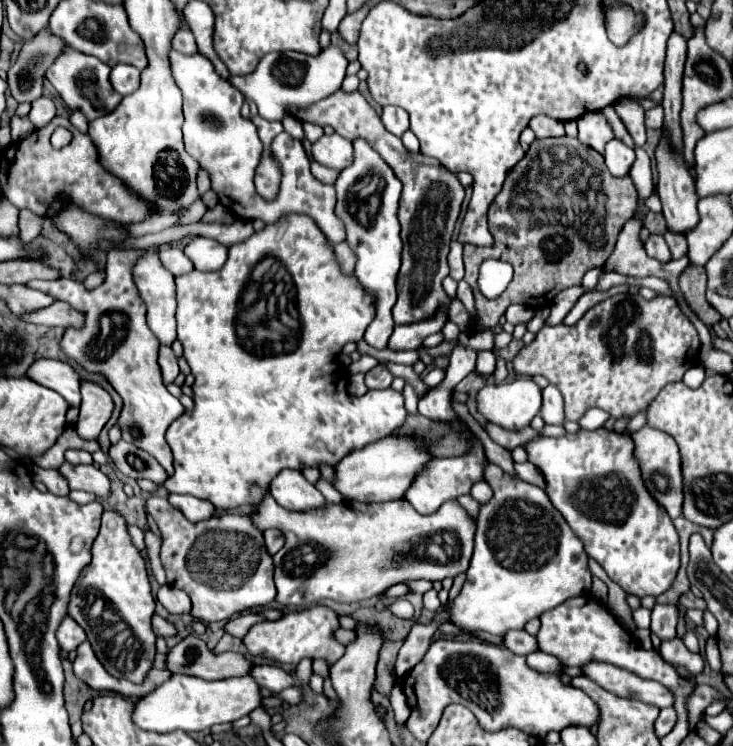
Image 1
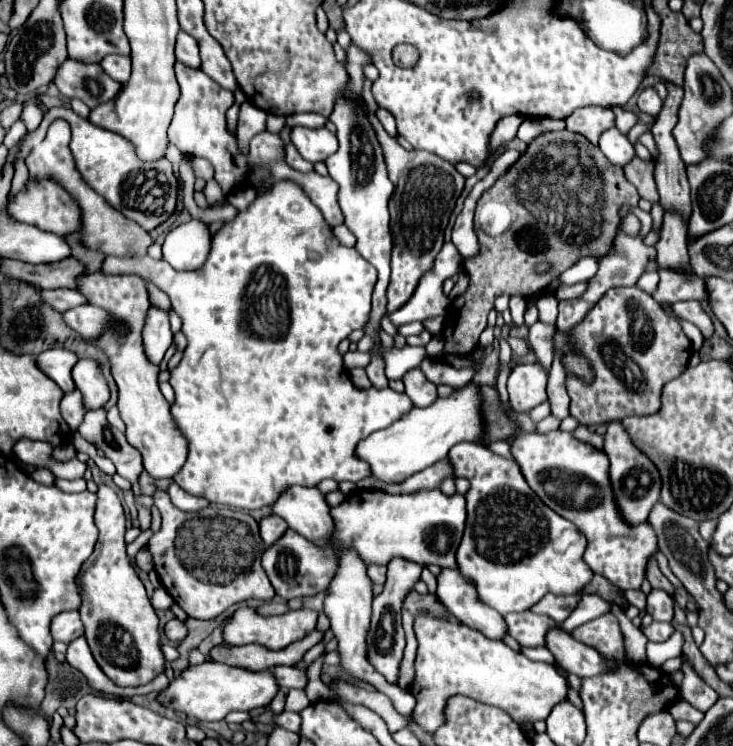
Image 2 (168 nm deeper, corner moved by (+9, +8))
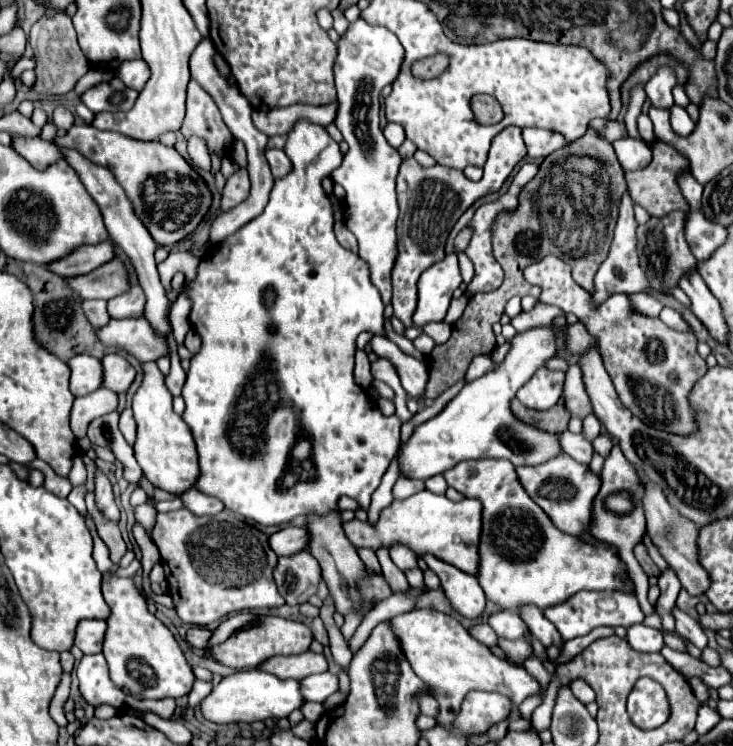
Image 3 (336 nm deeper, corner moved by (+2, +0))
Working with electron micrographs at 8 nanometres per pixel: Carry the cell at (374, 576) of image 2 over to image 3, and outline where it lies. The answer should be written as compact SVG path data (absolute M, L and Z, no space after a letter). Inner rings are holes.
M359 548L359 558L363 560L363 564L367 568L371 568L375 574L381 574L381 566L377 562L377 556L375 556L375 550L367 550L367 548Z

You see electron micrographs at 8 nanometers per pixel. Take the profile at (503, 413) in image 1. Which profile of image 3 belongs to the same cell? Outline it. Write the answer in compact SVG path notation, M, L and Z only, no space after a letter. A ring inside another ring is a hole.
M541 368L519 392L517 398L523 406L533 410L549 410L553 408L563 394L565 372Z

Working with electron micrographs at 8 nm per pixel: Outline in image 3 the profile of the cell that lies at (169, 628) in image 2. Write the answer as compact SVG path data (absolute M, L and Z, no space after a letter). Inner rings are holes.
M191 626L187 630L187 642L195 648L201 648L201 650L207 648L207 642L209 642L211 636L213 636L211 630L205 630L205 628L199 628L199 626Z

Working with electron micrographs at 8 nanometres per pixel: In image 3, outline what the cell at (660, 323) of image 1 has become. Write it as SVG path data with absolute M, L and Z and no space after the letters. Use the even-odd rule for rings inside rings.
M555 256L527 266L523 270L527 282L541 288L541 302L573 312L599 338L603 364L611 376L615 390L625 408L649 426L671 434L693 434L697 430L695 410L689 404L691 388L709 370L697 352L697 338L691 332L677 332L665 326L659 318L635 314L629 308L625 294L613 294L601 304L595 304L589 292L573 282L571 266ZM651 350L651 352L649 352ZM651 356L651 360L649 360Z

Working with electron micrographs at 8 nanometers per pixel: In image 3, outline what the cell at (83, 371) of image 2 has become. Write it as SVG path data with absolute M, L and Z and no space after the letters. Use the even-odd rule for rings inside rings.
M107 354L103 358L103 370L105 370L105 378L103 378L103 386L117 392L117 394L123 394L131 382L135 380L135 374L137 370L125 360L123 354Z

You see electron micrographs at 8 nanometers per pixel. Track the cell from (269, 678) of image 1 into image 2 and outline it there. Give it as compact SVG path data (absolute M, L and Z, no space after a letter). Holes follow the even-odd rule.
M274 666L272 674L282 688L304 688L306 686L306 670L302 666Z

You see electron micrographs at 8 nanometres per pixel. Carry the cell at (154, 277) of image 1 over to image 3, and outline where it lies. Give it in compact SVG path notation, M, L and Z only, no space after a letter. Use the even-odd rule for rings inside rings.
M11 136L11 148L23 156L31 166L35 166L37 170L45 170L49 164L53 164L55 160L61 160L61 152L57 146L53 146L53 142L47 142L43 138L25 138L19 136L15 140L15 136Z

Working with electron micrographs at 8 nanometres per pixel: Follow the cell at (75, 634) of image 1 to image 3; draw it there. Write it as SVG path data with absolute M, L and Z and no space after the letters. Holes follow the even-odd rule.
M83 620L77 626L75 646L83 654L99 654L103 648L103 634L107 630L105 620Z

